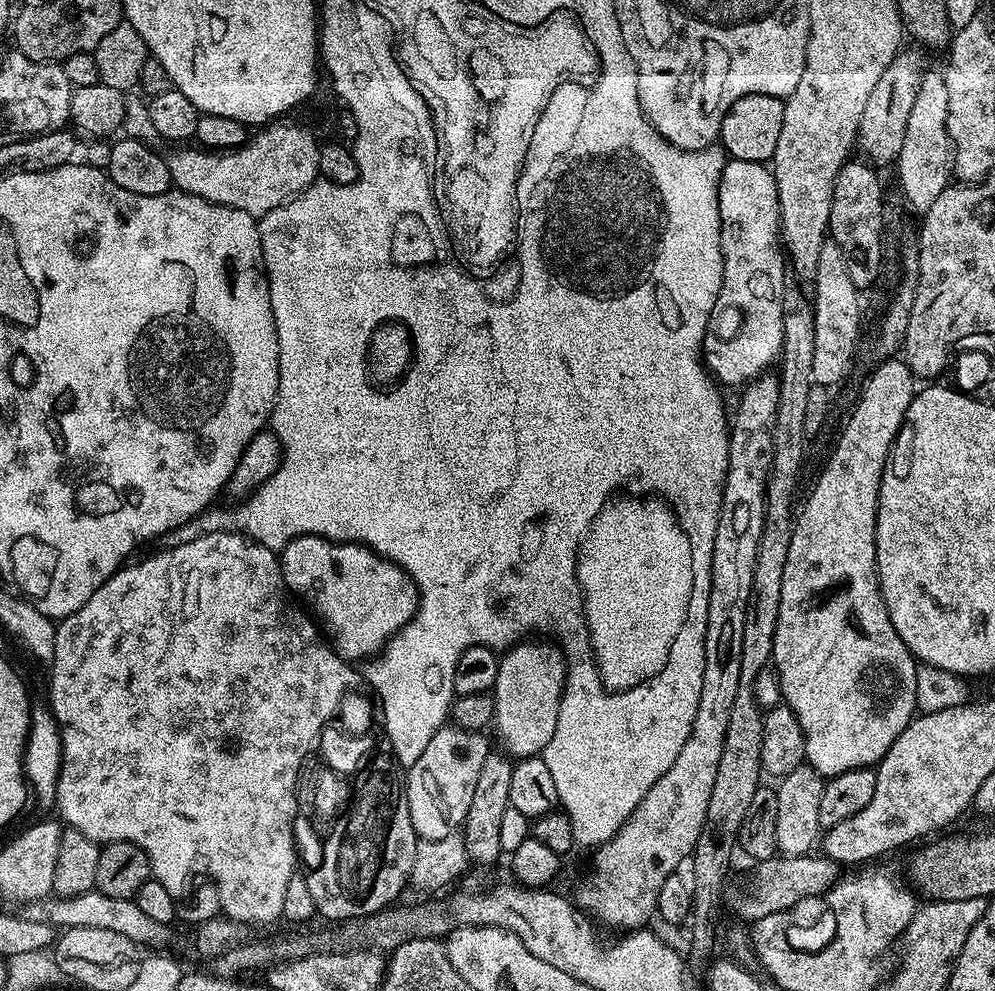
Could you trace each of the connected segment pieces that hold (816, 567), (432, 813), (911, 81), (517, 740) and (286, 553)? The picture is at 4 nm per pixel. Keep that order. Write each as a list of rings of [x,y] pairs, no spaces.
[[[888,358],[872,372],[872,377],[864,384],[860,392],[860,401],[852,408],[844,429],[840,432],[840,438],[832,450],[804,509],[799,509],[792,526],[790,538],[790,550],[786,554],[786,566],[782,570],[782,602],[778,602],[778,626],[774,630],[774,646],[772,647],[771,667],[779,677],[780,694],[783,703],[796,715],[802,726],[804,735],[804,759],[809,766],[819,772],[825,778],[831,778],[842,774],[846,770],[855,768],[872,768],[880,763],[886,750],[894,746],[898,734],[906,730],[906,726],[917,715],[916,707],[916,670],[918,661],[911,650],[898,638],[898,630],[894,630],[894,622],[890,622],[890,614],[886,610],[884,595],[880,593],[880,576],[876,572],[876,507],[880,497],[880,479],[884,473],[884,467],[888,461],[888,452],[892,443],[896,441],[896,435],[904,424],[906,410],[910,410],[910,402],[918,391],[917,377],[913,376],[907,364],[900,358]]]
[[[455,726],[439,728],[428,737],[426,750],[422,750],[418,762],[407,769],[404,793],[408,799],[410,822],[420,840],[441,840],[463,825],[466,810],[470,810],[470,802],[474,799],[478,770],[482,770],[482,762],[486,762],[490,751],[486,737]]]
[[[911,46],[901,47],[900,53],[890,62],[890,66],[886,66],[882,78],[878,78],[878,83],[874,85],[874,90],[870,94],[870,99],[866,102],[866,107],[862,110],[862,118],[858,126],[858,148],[862,153],[865,161],[871,162],[873,165],[880,164],[895,165],[898,154],[902,150],[902,142],[906,139],[906,122],[910,119],[910,110],[914,107],[914,98],[918,98],[918,90],[920,83],[924,81],[926,65],[924,65],[925,53],[919,47]]]
[[[529,638],[514,644],[500,656],[498,678],[490,693],[494,702],[491,727],[496,728],[499,747],[509,757],[540,756],[550,738],[554,738],[567,675],[563,651],[544,638]]]
[[[296,536],[280,549],[278,555],[284,585],[289,593],[307,605],[336,655],[343,656],[345,661],[357,662],[367,656],[375,657],[416,616],[420,595],[415,582],[394,562],[364,544],[339,544],[337,540],[327,540],[321,536]]]

